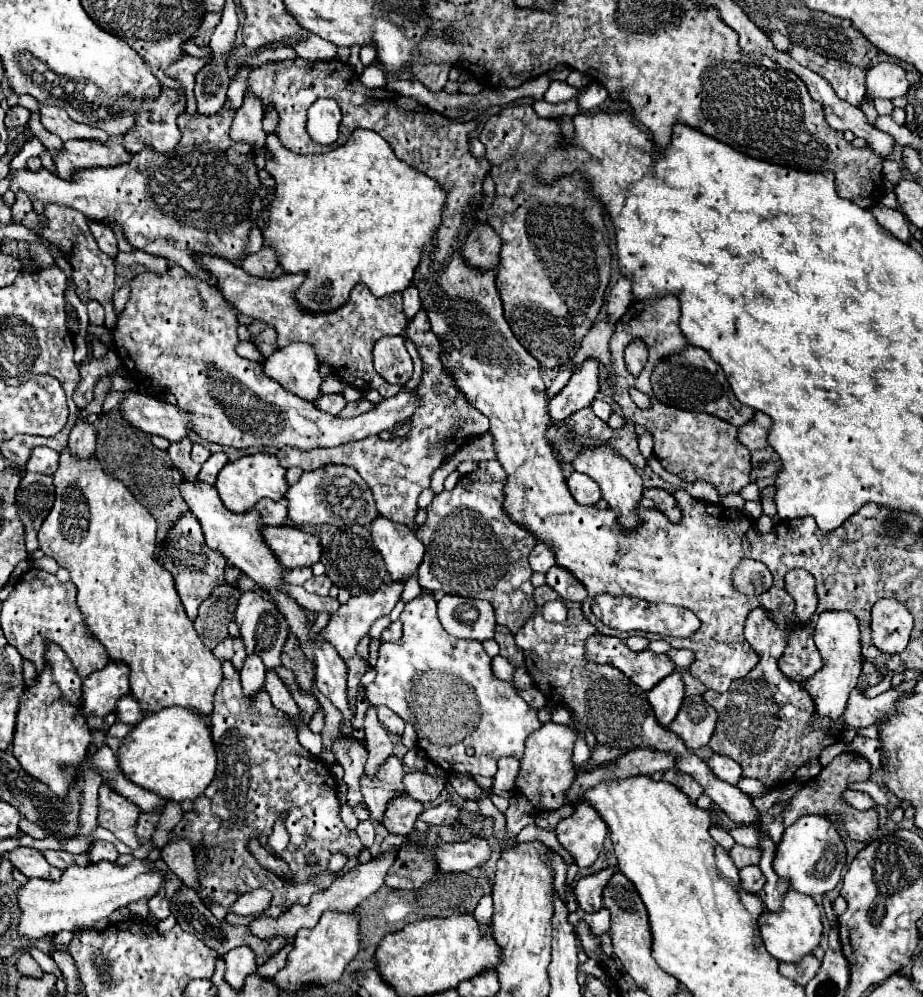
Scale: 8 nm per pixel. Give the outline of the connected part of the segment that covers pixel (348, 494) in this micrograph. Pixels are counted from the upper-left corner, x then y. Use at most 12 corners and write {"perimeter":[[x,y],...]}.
{"perimeter":[[348,465],[302,473],[286,491],[302,525],[370,527],[370,487]]}

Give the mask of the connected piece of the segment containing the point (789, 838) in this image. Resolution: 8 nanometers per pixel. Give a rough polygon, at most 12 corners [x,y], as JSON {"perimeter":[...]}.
{"perimeter":[[826,815],[786,827],[774,869],[806,895],[832,891],[846,847]]}

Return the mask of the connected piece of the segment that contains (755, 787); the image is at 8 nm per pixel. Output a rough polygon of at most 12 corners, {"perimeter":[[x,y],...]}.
{"perimeter":[[740,779],[738,789],[750,797],[770,791],[756,779]]}

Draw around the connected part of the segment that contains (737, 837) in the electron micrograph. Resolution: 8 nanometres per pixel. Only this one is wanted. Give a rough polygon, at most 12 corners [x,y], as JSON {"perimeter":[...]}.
{"perimeter":[[734,827],[728,831],[736,843],[756,847],[756,827]]}

